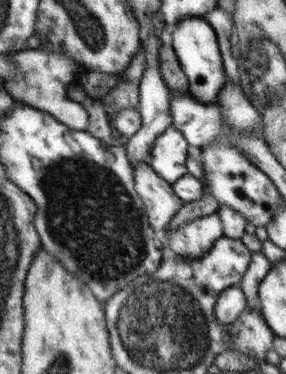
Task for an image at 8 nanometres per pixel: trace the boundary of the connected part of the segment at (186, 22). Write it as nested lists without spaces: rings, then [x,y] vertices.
[[[182,17],[178,19],[178,24],[169,33],[168,39],[173,44],[173,50],[182,72],[188,77],[189,96],[204,106],[216,104],[218,94],[222,92],[222,85],[225,85],[228,76],[215,30],[203,17]]]

